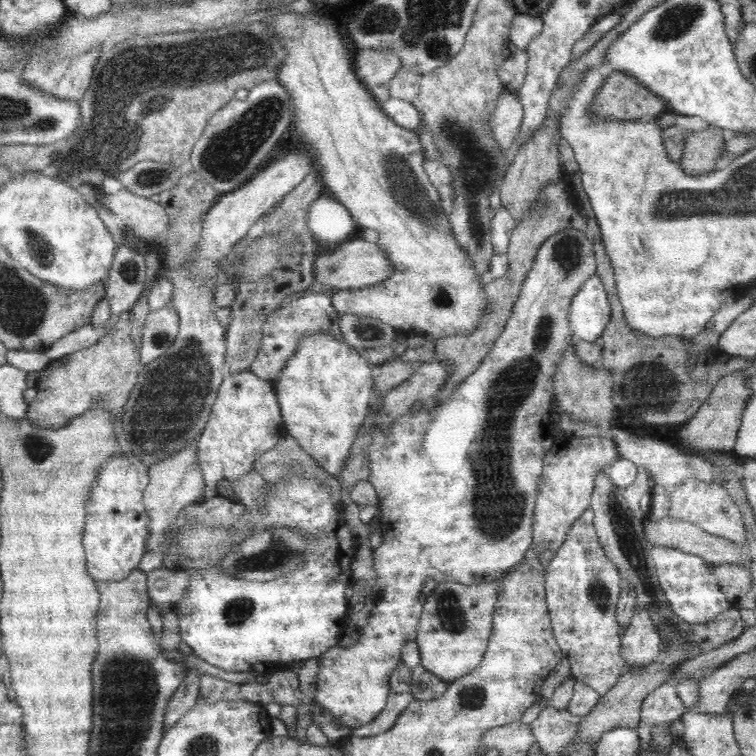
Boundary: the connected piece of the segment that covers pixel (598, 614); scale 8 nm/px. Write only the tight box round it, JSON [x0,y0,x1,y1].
[545,507,630,697]

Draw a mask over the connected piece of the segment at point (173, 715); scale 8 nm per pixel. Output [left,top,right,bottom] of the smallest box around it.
[163,669,202,733]

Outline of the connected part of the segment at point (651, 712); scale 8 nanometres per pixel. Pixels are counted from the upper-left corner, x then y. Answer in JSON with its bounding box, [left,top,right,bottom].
[637,682,684,747]

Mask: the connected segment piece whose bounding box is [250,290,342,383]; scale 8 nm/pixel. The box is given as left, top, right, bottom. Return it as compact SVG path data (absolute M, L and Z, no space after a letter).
M306 290L295 293L287 306L280 307L265 317L262 325L262 342L260 342L256 360L252 362L250 370L260 379L270 380L270 383L274 383L286 361L294 354L299 338L314 331L322 331L322 333L328 331L332 335L342 337L340 316L341 314L332 304L330 295Z

